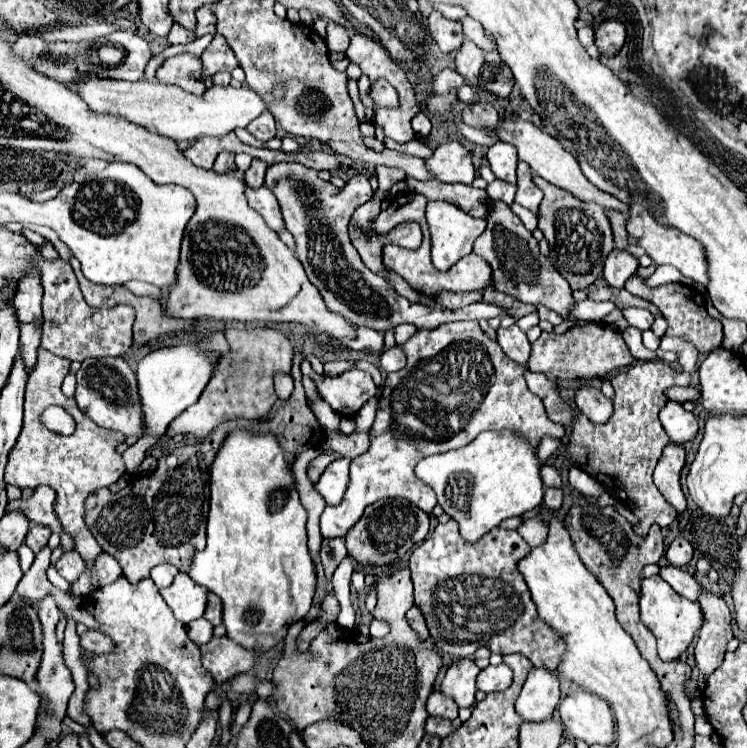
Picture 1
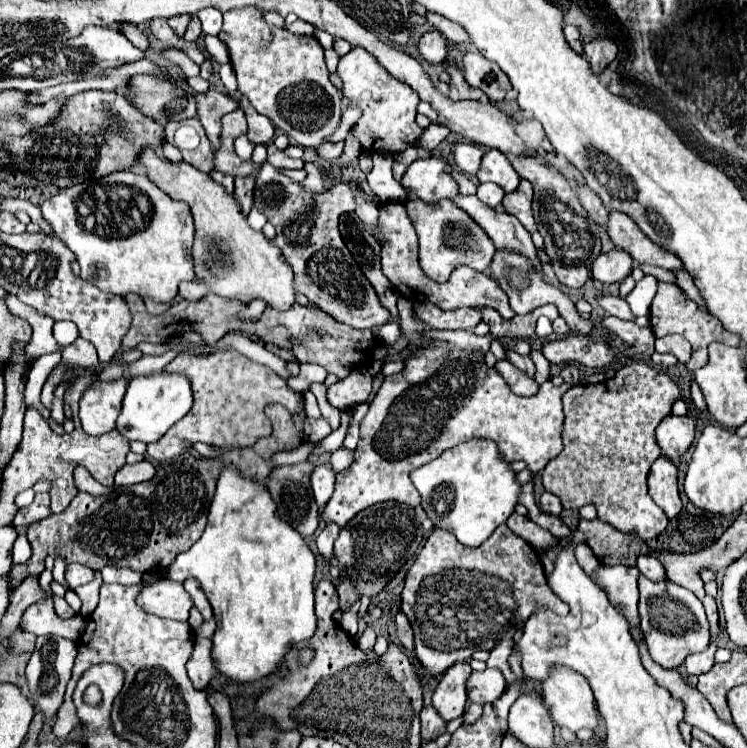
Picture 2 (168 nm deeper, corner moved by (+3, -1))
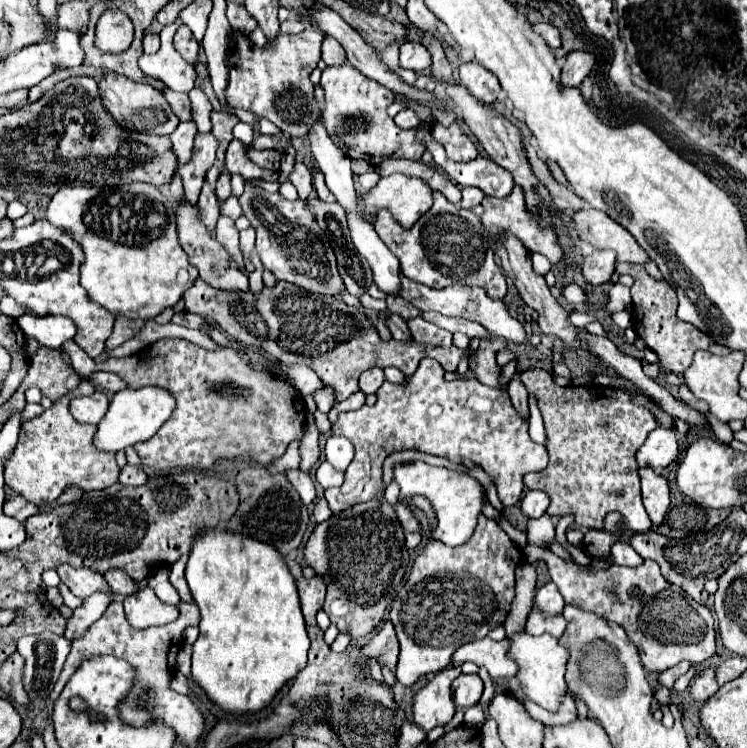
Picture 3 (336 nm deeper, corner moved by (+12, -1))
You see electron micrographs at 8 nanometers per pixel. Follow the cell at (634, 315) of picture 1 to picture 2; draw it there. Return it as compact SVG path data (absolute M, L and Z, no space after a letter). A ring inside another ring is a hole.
M605 294L605 296L599 296L597 298L597 304L607 312L607 314L613 314L613 316L619 316L623 320L633 320L635 316L629 314L629 306L623 298L619 296L611 296L611 294Z

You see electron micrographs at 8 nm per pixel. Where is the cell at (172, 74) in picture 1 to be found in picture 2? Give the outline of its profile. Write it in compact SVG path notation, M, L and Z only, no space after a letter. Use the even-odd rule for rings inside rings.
M133 76L127 84L127 98L143 116L163 126L171 120L181 122L197 116L195 102L185 90L153 76ZM177 96L187 98L187 104L177 104Z

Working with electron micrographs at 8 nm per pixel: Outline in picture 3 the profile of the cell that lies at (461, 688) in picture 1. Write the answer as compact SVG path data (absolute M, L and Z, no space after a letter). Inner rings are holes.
M456 666L444 668L414 696L414 722L426 732L444 726L454 716L456 704L452 702L450 684L460 672Z

